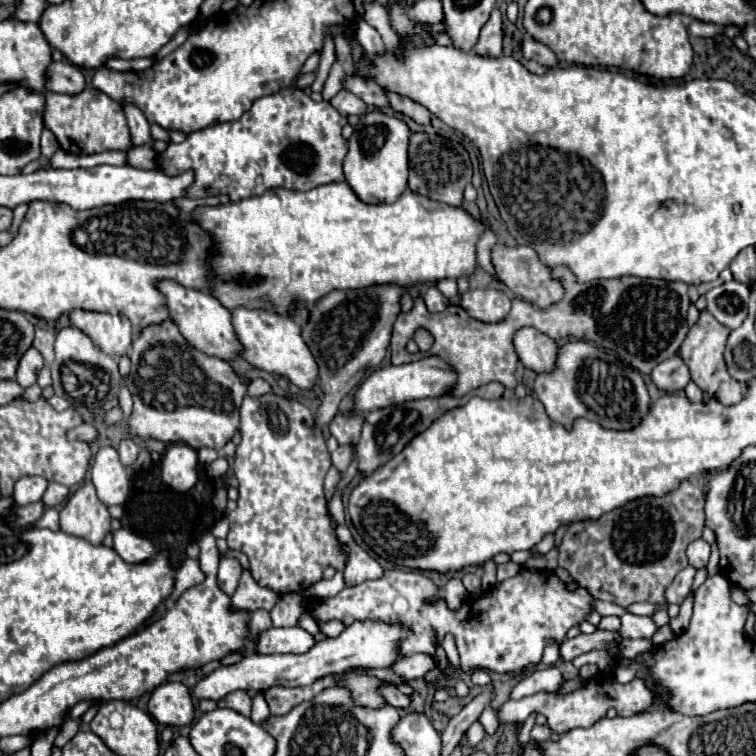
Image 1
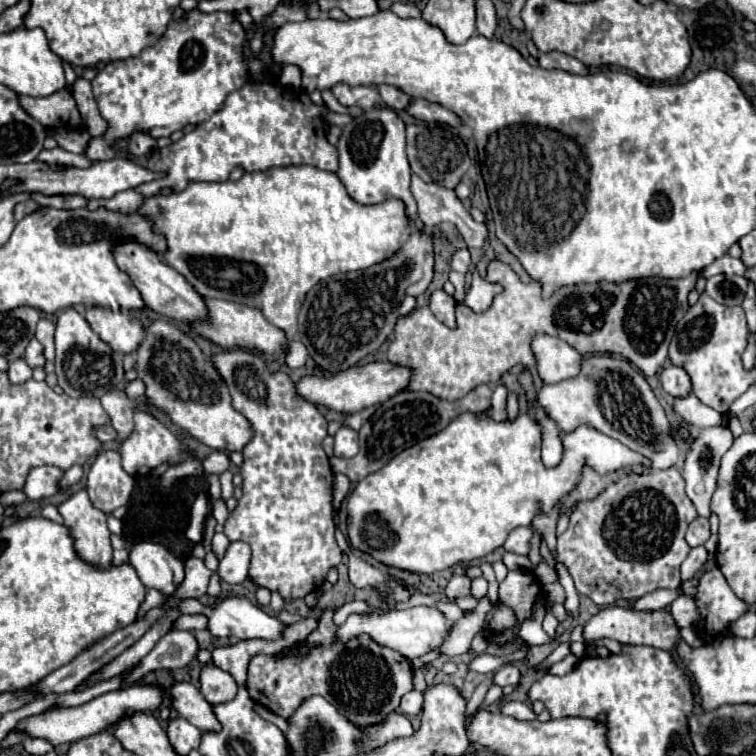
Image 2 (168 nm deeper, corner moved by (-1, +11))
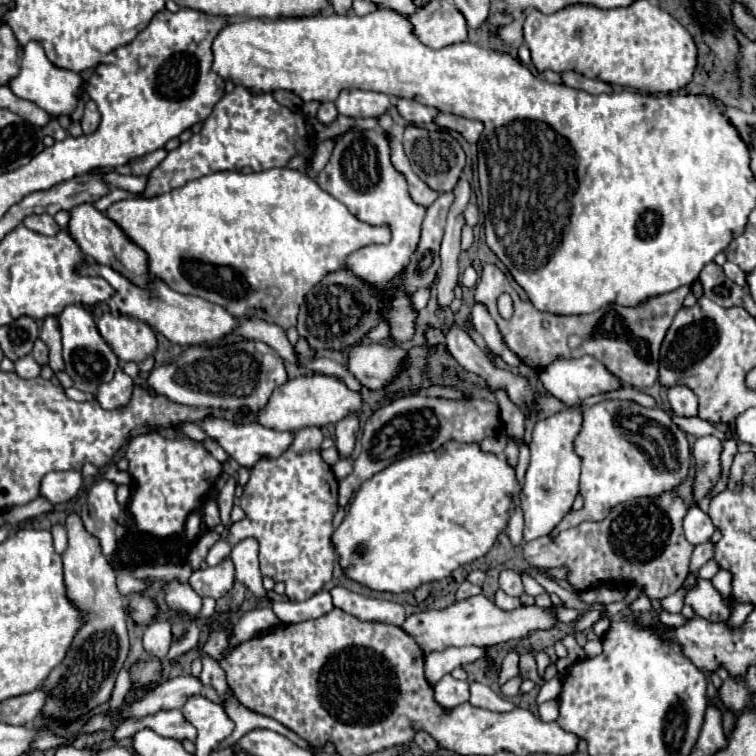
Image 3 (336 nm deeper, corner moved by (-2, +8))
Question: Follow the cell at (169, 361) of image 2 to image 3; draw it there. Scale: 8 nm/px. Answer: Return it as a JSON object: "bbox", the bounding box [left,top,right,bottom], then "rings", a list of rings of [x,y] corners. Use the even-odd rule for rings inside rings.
{"bbox":[198,414,292,468],"rings":[[[208,414],[198,424],[212,440],[216,440],[228,452],[232,460],[236,460],[240,466],[246,466],[246,468],[252,468],[260,458],[278,458],[292,442],[292,432],[278,432],[258,422],[238,422],[216,414]]]}

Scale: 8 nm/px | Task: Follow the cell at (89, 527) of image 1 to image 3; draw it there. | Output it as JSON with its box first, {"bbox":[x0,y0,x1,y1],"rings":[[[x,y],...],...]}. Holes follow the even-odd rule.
{"bbox":[42,512,128,720],"rings":[[[70,512],[66,516],[66,530],[68,530],[68,548],[62,554],[64,582],[68,598],[84,614],[84,626],[78,630],[62,664],[58,664],[50,672],[50,676],[42,686],[48,692],[44,712],[54,718],[76,720],[82,714],[90,712],[94,706],[110,698],[116,676],[124,666],[128,654],[128,634],[126,634],[124,596],[116,588],[116,572],[102,554],[98,538],[86,532],[82,518],[76,512]]]}

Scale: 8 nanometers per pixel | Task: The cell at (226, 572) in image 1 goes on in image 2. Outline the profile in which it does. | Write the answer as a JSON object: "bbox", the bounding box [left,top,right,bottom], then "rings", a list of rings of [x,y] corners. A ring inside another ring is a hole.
{"bbox":[219,541,251,583],"rings":[[[235,541],[229,545],[225,557],[219,561],[219,577],[225,583],[243,583],[249,577],[249,561],[251,547],[243,541]]]}

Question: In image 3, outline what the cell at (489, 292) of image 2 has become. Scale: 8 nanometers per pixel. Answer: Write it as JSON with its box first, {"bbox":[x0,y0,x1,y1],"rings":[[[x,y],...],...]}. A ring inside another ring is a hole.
{"bbox":[472,302,520,366],"rings":[[[476,302],[474,308],[472,308],[472,324],[474,324],[474,328],[484,336],[488,348],[490,348],[496,356],[500,356],[500,358],[502,358],[506,364],[510,364],[510,366],[518,366],[518,364],[520,364],[518,356],[514,356],[514,352],[510,352],[510,350],[504,346],[502,336],[500,336],[498,328],[496,328],[494,318],[490,316],[488,308],[486,308],[484,304],[480,304],[480,302]]]}

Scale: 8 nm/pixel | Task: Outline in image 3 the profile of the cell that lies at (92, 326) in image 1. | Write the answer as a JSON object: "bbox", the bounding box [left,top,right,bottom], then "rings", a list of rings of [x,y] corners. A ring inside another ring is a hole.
{"bbox":[96,312,156,364],"rings":[[[106,312],[96,320],[96,324],[102,332],[102,338],[110,344],[110,348],[114,348],[122,362],[138,364],[156,350],[156,334],[142,320]]]}

